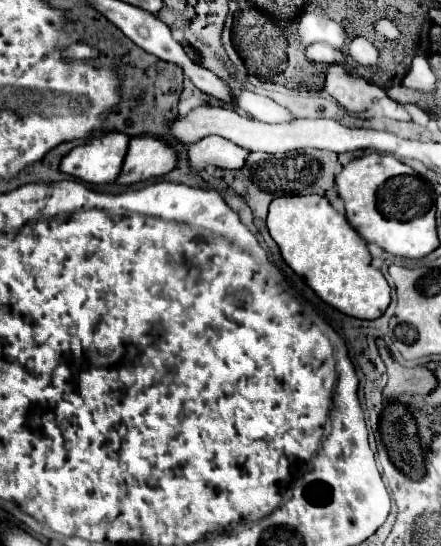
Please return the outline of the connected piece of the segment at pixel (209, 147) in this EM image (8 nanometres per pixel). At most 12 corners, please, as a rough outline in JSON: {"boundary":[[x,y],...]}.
{"boundary":[[207,136],[189,146],[189,162],[239,170],[247,148],[219,136]]}

